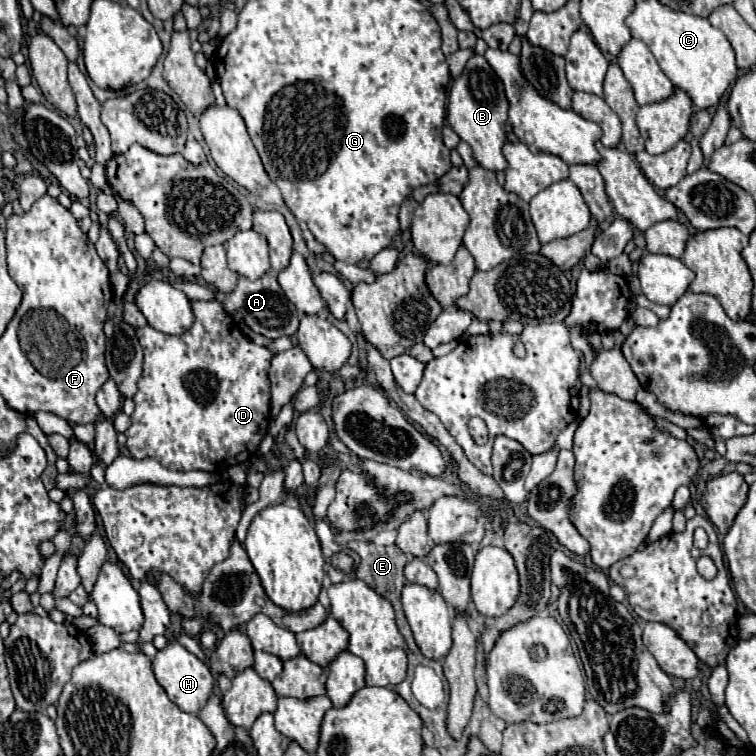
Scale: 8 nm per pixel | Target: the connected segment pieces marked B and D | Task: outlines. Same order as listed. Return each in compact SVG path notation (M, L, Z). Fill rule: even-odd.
M473 54L465 64L463 74L453 82L447 102L447 122L473 150L473 160L493 172L505 172L507 160L503 158L503 144L507 142L509 126L509 100L505 98L505 88L495 70L487 64L483 56Z
M191 300L191 306L193 306L193 326L185 332L185 334L179 334L179 336L171 336L171 334L163 334L163 332L157 332L155 328L151 326L143 326L143 328L137 328L135 334L137 334L137 340L141 342L141 348L145 352L145 362L143 362L143 374L137 382L137 394L133 396L135 400L135 412L131 414L131 420L133 424L129 426L129 430L125 432L127 436L127 448L131 452L133 458L155 458L159 460L165 468L171 468L171 470L205 470L205 472L213 472L219 468L219 464L229 464L233 460L233 466L235 464L243 464L247 462L259 448L263 436L267 434L267 428L269 428L269 418L271 418L271 410L269 410L269 362L273 358L273 352L265 346L257 346L255 342L251 342L241 330L239 326L235 326L235 320L223 310L221 302L217 300Z

